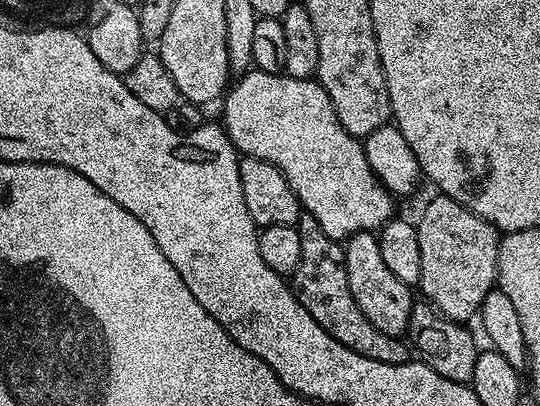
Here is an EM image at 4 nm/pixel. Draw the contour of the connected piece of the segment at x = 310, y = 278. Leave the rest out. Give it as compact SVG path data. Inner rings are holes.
M305 211L296 227L300 234L300 266L296 266L294 271L292 287L300 306L304 306L304 310L308 310L308 314L312 314L312 318L316 318L323 330L336 338L336 342L348 346L348 350L356 350L356 354L364 354L364 358L372 358L372 362L407 363L412 356L407 341L376 330L376 326L364 318L364 310L356 306L356 298L352 298L352 290L348 286L345 247L328 238L320 222Z

